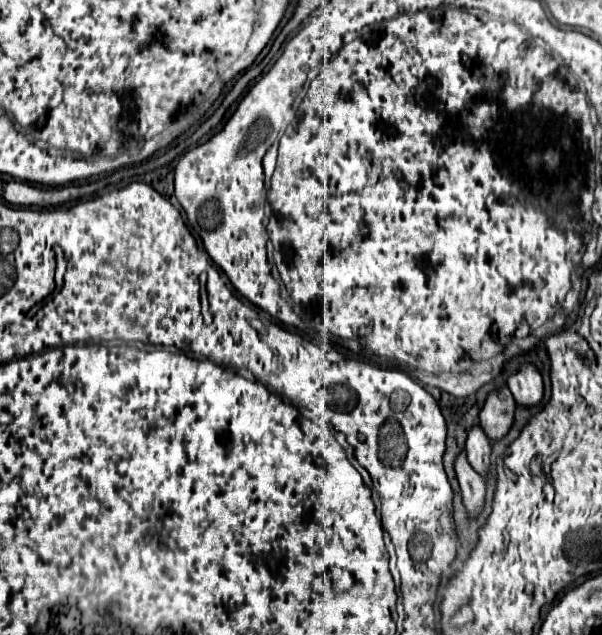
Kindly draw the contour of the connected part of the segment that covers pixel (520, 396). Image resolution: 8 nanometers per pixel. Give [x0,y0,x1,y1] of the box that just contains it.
[507,362,543,406]

